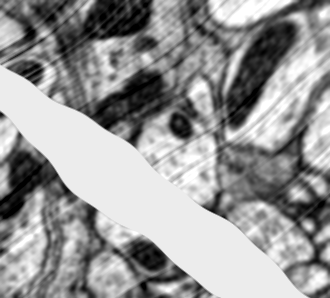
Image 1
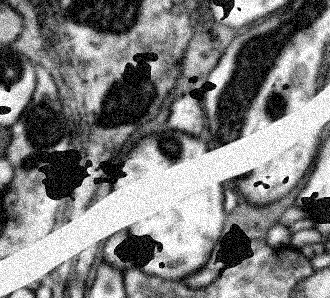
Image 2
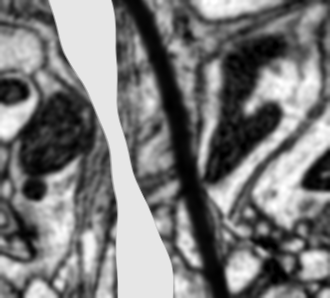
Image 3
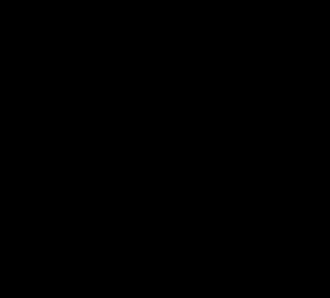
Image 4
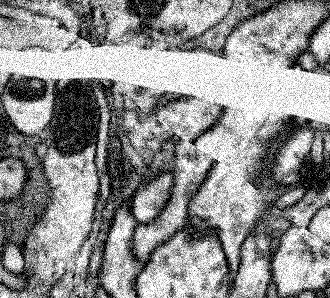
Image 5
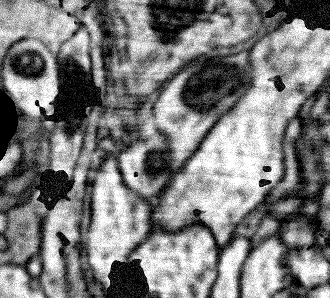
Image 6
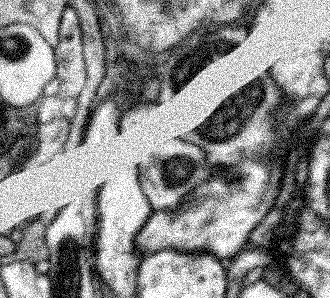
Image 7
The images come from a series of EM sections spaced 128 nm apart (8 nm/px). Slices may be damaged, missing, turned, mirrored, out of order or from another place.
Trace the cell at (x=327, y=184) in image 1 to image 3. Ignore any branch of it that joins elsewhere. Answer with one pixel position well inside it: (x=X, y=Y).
(x=250, y=215)

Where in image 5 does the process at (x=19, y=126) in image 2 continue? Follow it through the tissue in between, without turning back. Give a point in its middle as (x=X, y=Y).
(x=71, y=135)

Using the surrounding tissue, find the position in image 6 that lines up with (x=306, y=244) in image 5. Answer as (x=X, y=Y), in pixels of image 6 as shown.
(x=287, y=227)

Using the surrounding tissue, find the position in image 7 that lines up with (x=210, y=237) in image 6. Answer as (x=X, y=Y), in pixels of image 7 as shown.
(x=216, y=245)

